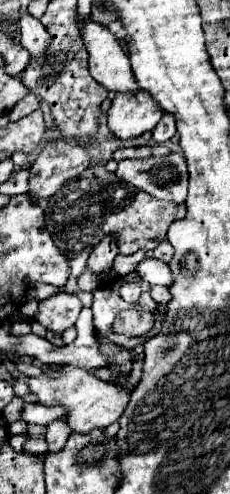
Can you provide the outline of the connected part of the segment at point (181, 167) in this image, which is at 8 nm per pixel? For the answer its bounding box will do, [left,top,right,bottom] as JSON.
[115,152,189,204]

